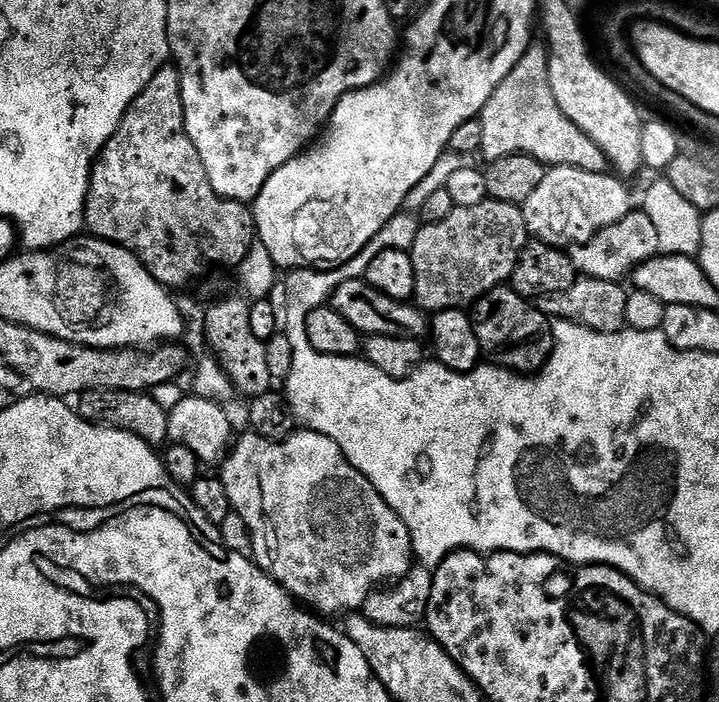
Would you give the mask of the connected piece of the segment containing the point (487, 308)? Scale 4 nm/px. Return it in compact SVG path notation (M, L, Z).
M501 286L487 292L483 298L476 301L474 307L471 309L470 315L472 317L472 325L474 326L474 334L478 334L478 346L480 347L481 353L485 357L491 358L500 368L511 368L512 371L521 374L535 374L544 367L544 363L552 356L552 347L556 345L556 339L552 333L553 321L546 314L542 314L542 310L538 310L535 303L529 297L519 296L510 286Z

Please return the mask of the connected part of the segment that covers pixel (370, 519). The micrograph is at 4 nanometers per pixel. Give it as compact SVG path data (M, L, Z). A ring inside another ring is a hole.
M251 430L245 432L245 436L237 435L235 437L230 451L222 461L218 477L225 486L231 511L238 513L242 518L242 522L246 522L246 526L252 531L251 559L256 561L256 565L262 571L270 578L278 581L297 602L307 606L309 609L315 610L324 618L336 618L332 616L338 615L339 612L352 614L357 610L363 609L360 607L363 604L365 607L369 603L374 589L377 586L383 585L380 584L383 580L399 582L407 576L408 571L414 566L414 553L412 551L412 539L402 522L402 518L398 518L398 514L394 514L394 510L390 510L390 506L382 498L382 494L378 494L376 487L350 463L346 458L346 454L342 454L338 442L326 438L326 434L318 434L311 430L297 430L282 441L267 440Z

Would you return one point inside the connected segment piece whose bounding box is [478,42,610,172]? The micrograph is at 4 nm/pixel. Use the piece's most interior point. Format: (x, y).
(521, 118)

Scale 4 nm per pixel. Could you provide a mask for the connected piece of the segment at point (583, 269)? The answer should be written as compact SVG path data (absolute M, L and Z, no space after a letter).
M633 210L626 218L614 222L614 226L606 226L590 242L575 245L570 255L572 265L581 277L620 282L625 279L623 276L631 277L636 268L654 259L659 252L658 230L655 229L654 222L650 222L643 210Z

